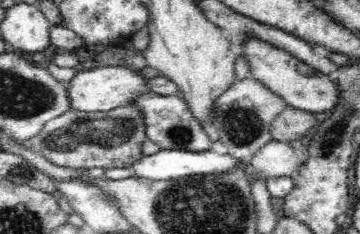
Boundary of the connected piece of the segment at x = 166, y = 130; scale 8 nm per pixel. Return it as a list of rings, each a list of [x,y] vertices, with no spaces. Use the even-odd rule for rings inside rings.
[[[150,92],[134,100],[134,104],[142,111],[142,117],[144,117],[144,123],[147,129],[147,139],[158,144],[161,149],[187,152],[207,152],[212,150],[215,140],[208,133],[208,130],[203,130],[202,125],[192,115],[192,111],[190,111],[182,96],[162,96],[161,94]]]

